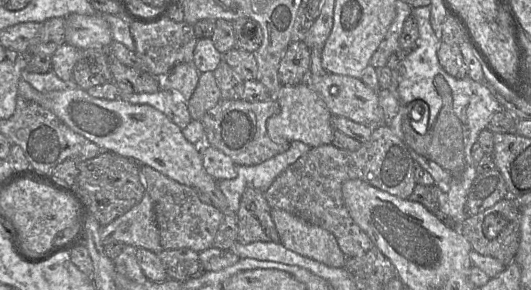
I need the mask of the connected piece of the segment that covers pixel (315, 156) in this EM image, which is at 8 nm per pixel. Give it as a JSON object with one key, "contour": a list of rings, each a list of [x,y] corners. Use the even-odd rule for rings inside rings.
{"contour":[[[381,125],[374,127],[369,141],[356,151],[340,149],[333,144],[311,148],[273,181],[264,196],[271,208],[287,211],[331,232],[346,257],[358,257],[374,244],[353,220],[344,203],[342,185],[351,179],[362,180],[402,199],[408,199],[417,184],[414,160],[406,145],[389,125]]]}

